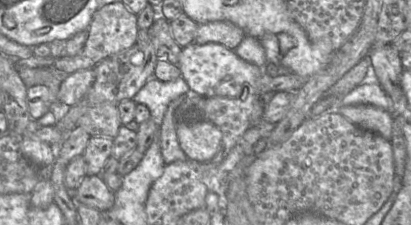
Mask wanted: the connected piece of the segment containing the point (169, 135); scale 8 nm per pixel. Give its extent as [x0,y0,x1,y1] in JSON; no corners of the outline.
[159,95,187,164]

